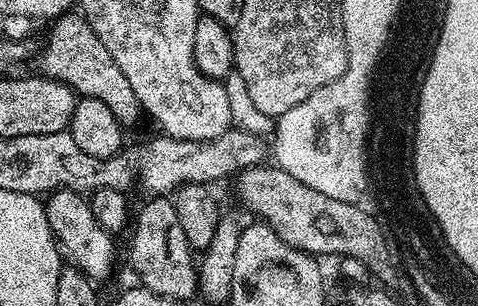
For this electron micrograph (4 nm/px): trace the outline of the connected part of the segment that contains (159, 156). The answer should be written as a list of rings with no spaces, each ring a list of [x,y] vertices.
[[[224,130],[212,142],[192,142],[179,140],[168,136],[153,138],[145,146],[141,154],[141,171],[137,178],[149,196],[169,196],[177,187],[186,182],[204,182],[213,184],[216,178],[225,177],[232,166],[244,168],[246,166],[259,166],[267,158],[267,142],[249,130]]]

